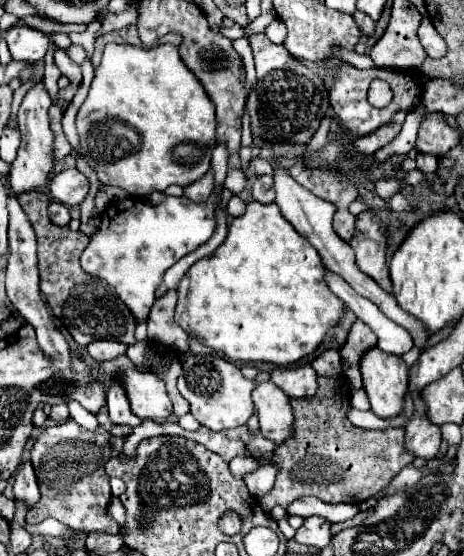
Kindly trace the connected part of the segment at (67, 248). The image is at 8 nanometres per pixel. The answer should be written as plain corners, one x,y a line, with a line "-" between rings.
22,193
18,195
18,201
32,223
38,239
38,263
40,263
40,291
46,297
46,303
50,305
52,313
62,321
62,325
70,331
72,339
78,347
86,347
92,341
98,339
110,339
120,341
126,345
134,343
134,329
136,321
128,307
120,301
116,293
110,291
108,283
102,279
92,277
86,273
78,259
80,253
88,245
88,235
82,231
72,231
70,227
58,227
52,225
46,213
46,205
50,203
48,195
30,195

